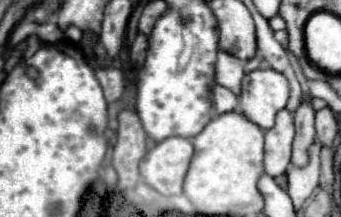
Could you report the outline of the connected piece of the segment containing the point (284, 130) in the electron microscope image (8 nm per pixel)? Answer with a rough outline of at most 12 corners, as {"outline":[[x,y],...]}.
{"outline":[[277,113],[265,131],[265,173],[283,175],[291,159],[293,115]]}

